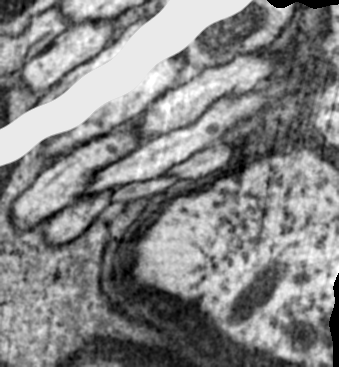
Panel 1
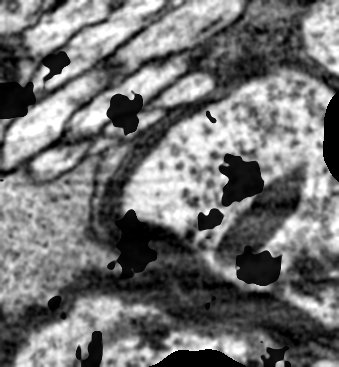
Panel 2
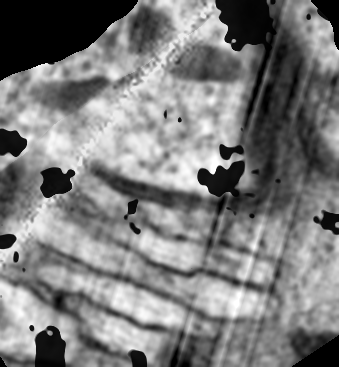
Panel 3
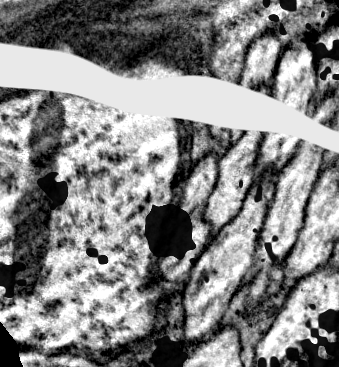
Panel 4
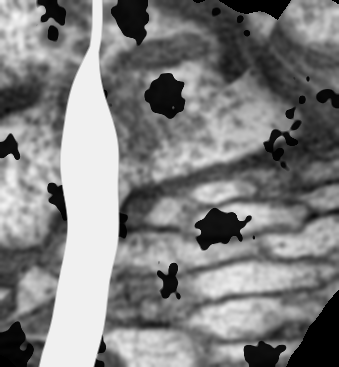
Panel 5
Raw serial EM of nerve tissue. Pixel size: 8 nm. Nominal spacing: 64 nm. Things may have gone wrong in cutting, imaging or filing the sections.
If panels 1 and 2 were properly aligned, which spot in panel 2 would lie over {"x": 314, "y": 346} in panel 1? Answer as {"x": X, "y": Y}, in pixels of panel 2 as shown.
{"x": 318, "y": 286}

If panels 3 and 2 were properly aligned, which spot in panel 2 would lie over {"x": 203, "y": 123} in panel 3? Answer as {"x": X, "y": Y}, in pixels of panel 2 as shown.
{"x": 186, "y": 213}

